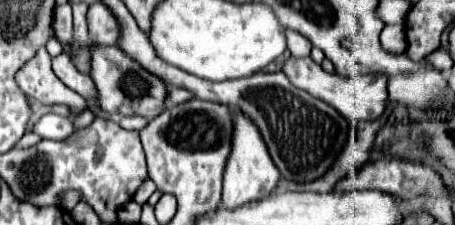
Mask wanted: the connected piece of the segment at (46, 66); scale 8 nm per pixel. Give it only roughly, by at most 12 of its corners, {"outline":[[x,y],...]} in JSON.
{"outline":[[46,48],[18,72],[18,86],[44,106],[72,116],[88,106],[56,78]]}

